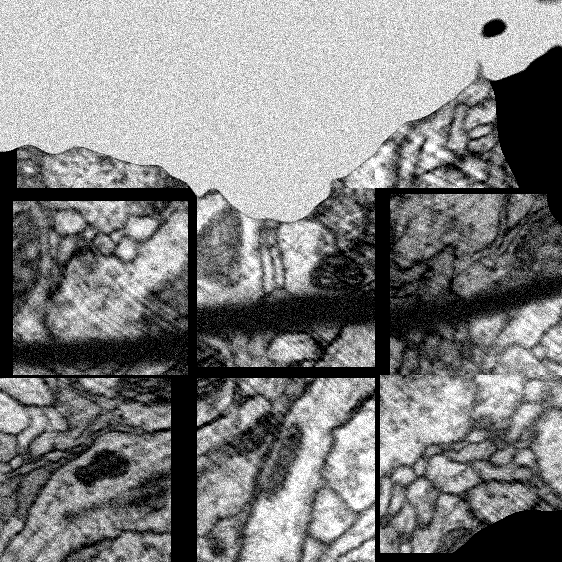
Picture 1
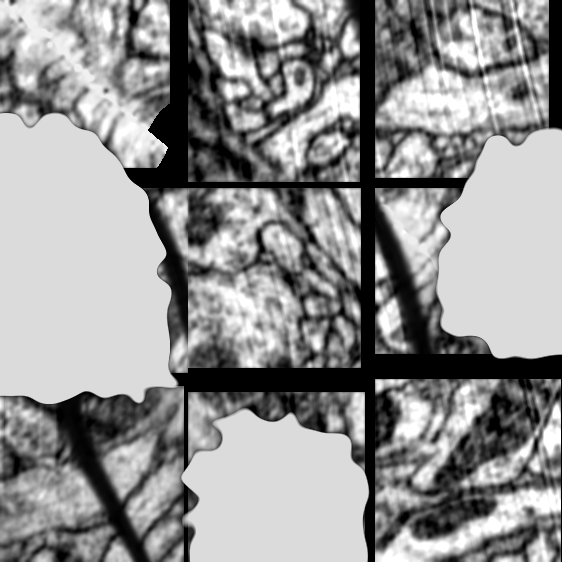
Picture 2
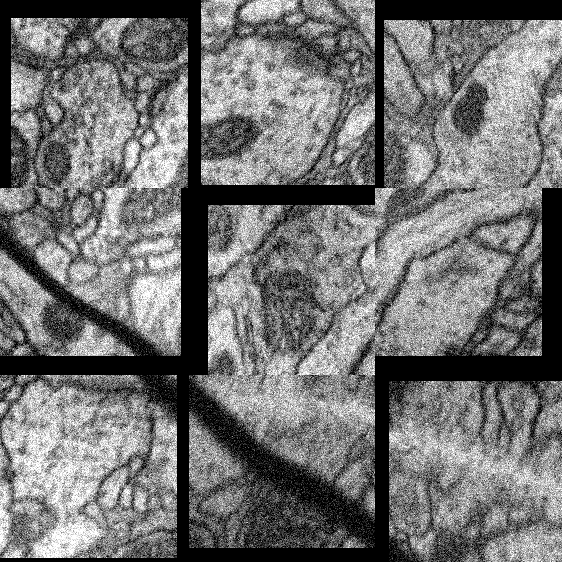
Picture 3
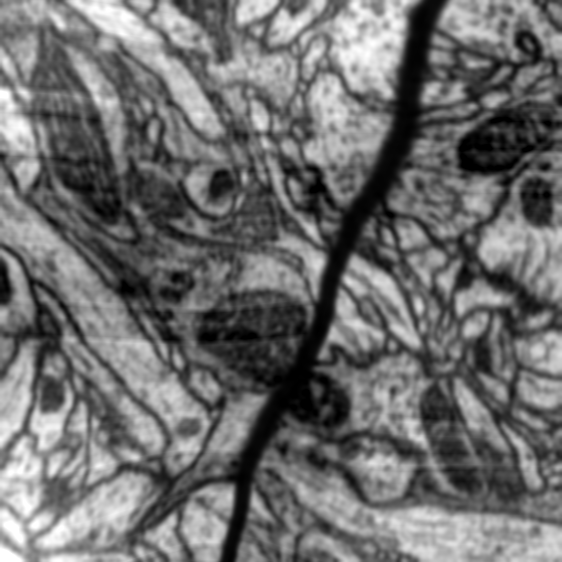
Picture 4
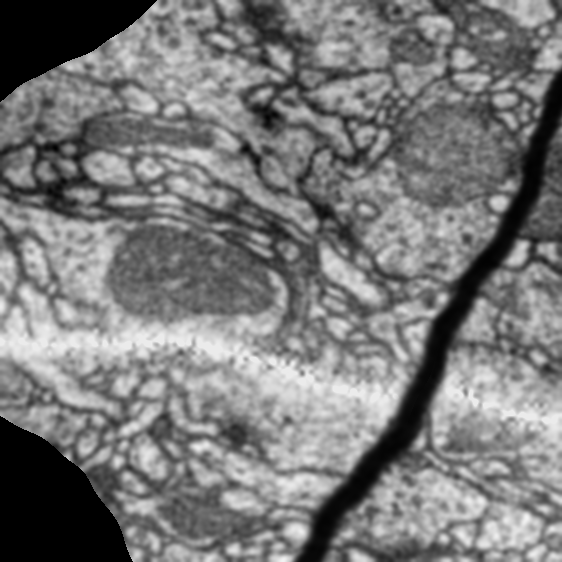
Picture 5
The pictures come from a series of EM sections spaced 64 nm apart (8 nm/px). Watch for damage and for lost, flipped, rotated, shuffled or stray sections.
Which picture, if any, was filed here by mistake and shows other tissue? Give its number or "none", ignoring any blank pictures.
5

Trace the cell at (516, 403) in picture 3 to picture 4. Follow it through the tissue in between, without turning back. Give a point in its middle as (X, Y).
(52, 404)

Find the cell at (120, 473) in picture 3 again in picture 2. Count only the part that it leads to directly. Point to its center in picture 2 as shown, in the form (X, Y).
(413, 159)

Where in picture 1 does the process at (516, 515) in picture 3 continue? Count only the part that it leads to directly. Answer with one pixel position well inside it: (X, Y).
(524, 458)

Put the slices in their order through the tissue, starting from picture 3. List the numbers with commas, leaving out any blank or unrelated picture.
3, 1, 2, 4

